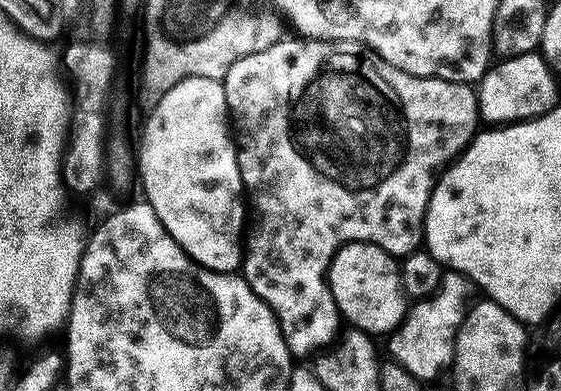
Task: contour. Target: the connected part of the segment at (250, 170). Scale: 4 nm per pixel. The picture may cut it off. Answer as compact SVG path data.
M280 39L277 44L270 45L265 51L257 51L253 55L245 55L245 59L237 59L237 63L233 63L233 67L229 67L229 71L221 79L223 82L223 90L225 91L225 99L227 100L227 112L229 114L230 124L233 126L233 140L237 146L237 163L241 171L241 179L243 180L243 188L249 194L249 205L255 208L255 222L250 222L249 232L245 237L245 252L243 254L243 264L241 266L241 276L247 280L249 287L266 303L266 305L275 312L275 317L279 321L279 326L283 332L283 338L287 344L287 350L291 352L292 358L299 357L310 358L312 355L318 354L320 351L328 348L336 340L337 334L341 329L341 316L337 303L334 302L331 294L331 285L327 282L327 271L331 267L331 261L335 258L336 251L341 246L346 245L349 241L371 241L377 247L381 247L392 257L402 259L408 253L414 253L416 249L424 244L423 221L427 217L427 204L431 198L431 190L434 189L437 180L437 171L451 164L464 149L467 144L475 138L477 130L480 128L481 122L481 101L470 84L461 81L446 81L445 79L437 79L436 77L418 77L417 75L409 75L405 71L401 71L397 67L393 67L393 63L389 63L380 53L374 53L372 49L367 48L362 41L319 41L316 39L295 39L299 41L287 41L288 39Z

